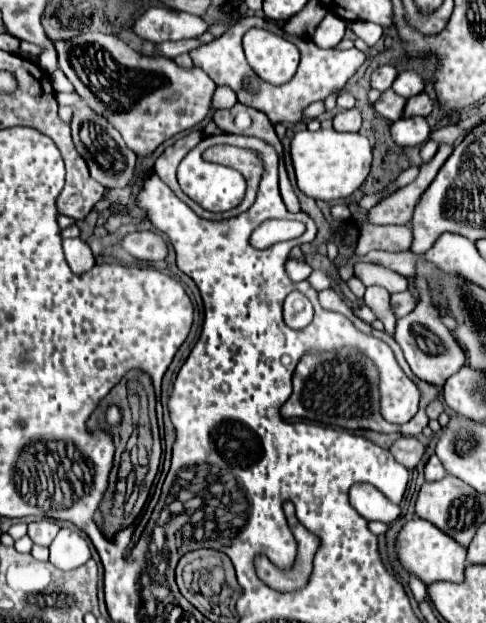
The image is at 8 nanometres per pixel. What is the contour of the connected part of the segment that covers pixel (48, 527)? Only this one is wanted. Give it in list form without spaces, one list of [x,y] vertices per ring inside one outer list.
[[[36,520],[36,522],[28,524],[28,536],[32,538],[34,544],[40,544],[40,546],[50,546],[50,542],[58,534],[58,530],[60,530],[60,526],[50,520]]]

